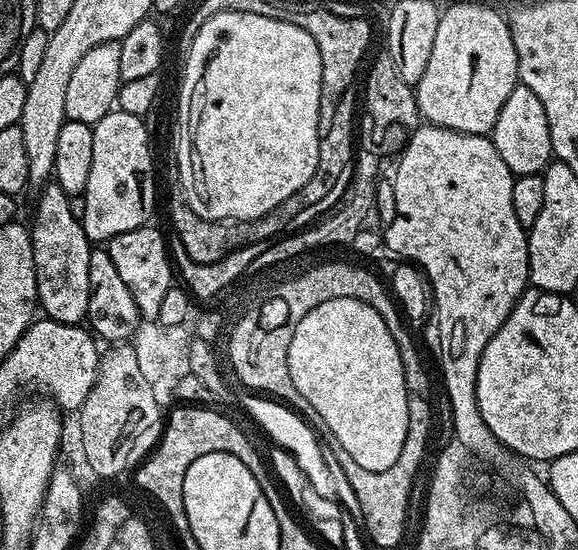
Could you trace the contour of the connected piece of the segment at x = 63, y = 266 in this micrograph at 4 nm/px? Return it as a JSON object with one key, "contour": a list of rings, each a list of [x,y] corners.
{"contour":[[[54,182],[42,185],[35,221],[29,224],[33,246],[33,266],[37,278],[38,307],[48,320],[82,325],[89,310],[89,254],[93,241],[83,229],[83,221],[71,209],[72,197]]]}

